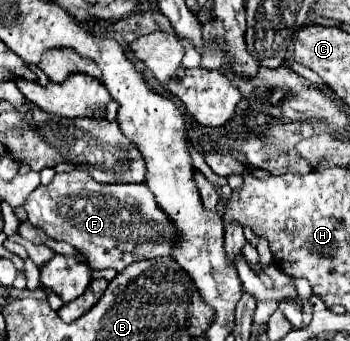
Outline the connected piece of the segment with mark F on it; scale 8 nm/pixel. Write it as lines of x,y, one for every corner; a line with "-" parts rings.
74,170
68,174
56,174
48,186
38,186
24,202
24,208
32,226
44,230
54,240
72,244
80,254
84,254
92,270
114,268
120,272
138,260
170,256
170,250
174,246
176,230
166,214
156,206
154,196
146,184
100,184
88,172

